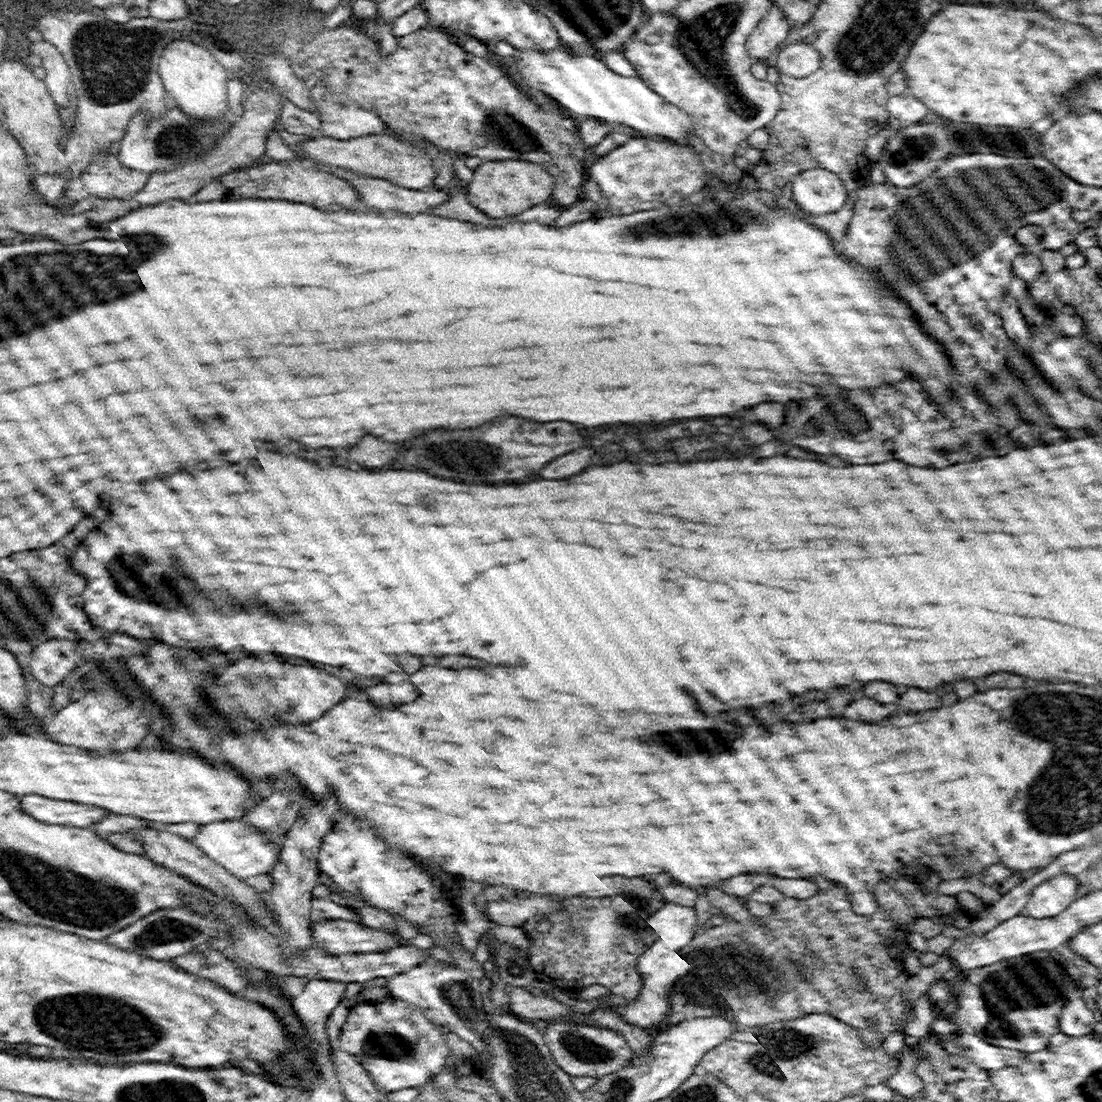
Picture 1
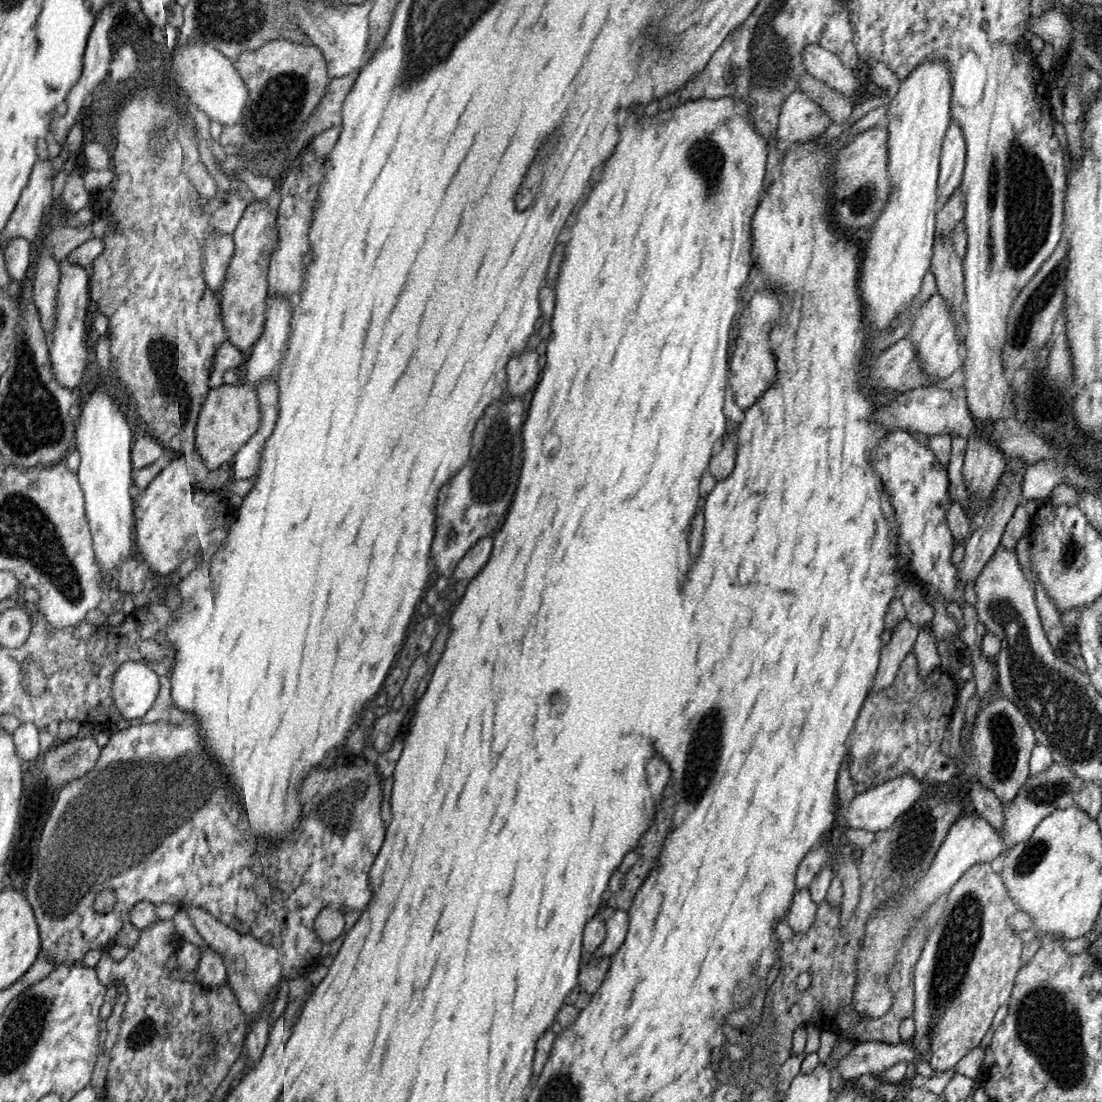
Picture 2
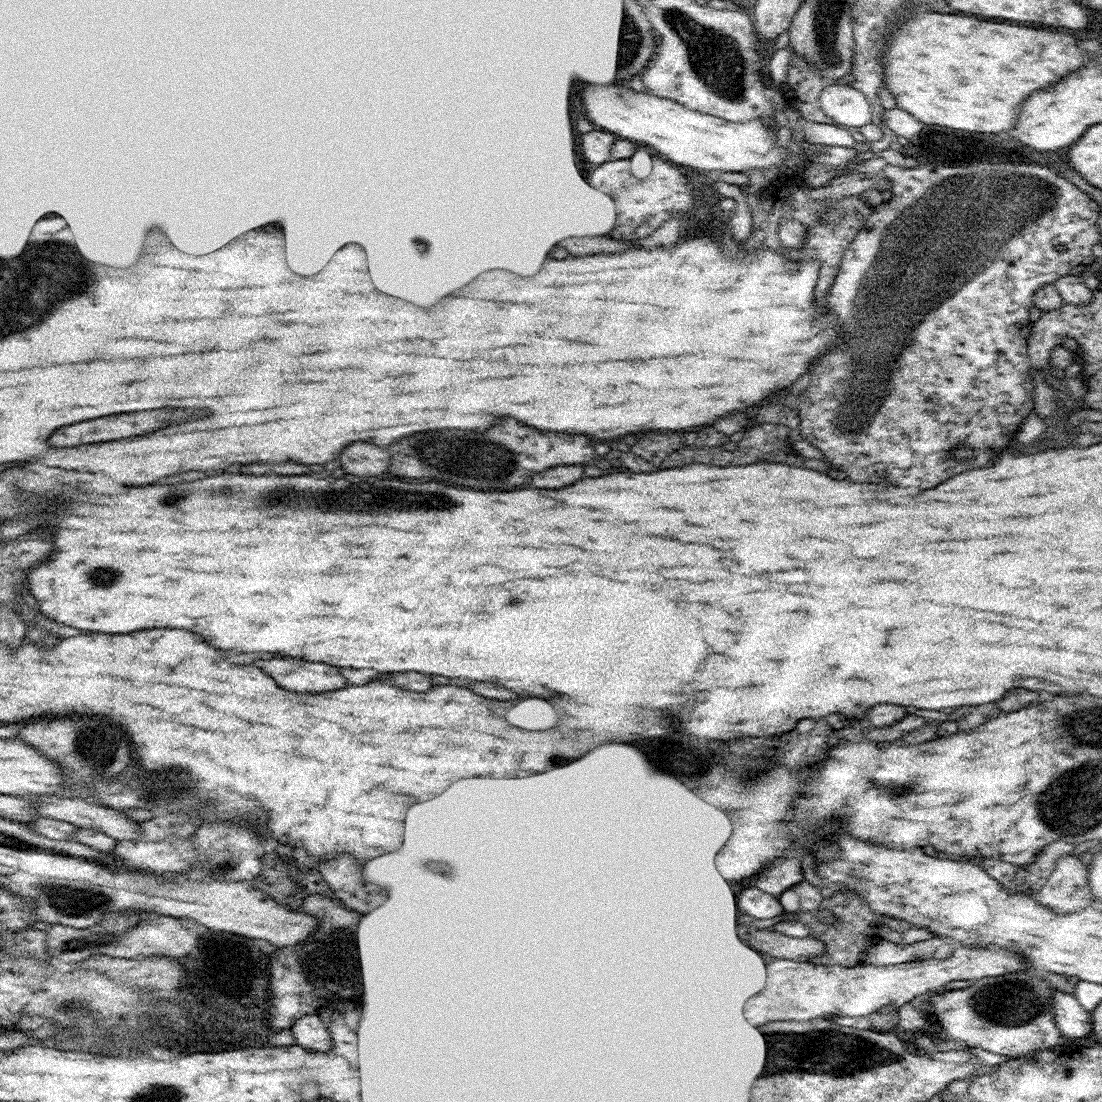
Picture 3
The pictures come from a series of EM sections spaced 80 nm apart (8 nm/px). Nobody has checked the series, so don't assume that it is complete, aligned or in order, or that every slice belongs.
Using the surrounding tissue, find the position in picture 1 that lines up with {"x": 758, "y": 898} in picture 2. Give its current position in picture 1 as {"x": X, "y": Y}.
{"x": 795, "y": 841}

